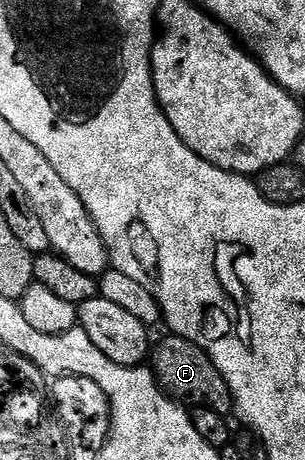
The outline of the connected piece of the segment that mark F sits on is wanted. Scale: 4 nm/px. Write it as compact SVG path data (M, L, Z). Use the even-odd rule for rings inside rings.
M166 336L154 343L149 354L149 366L155 375L164 394L173 402L178 402L187 408L203 407L222 416L232 413L231 389L221 376L221 372L213 364L211 357L197 344L184 338Z

